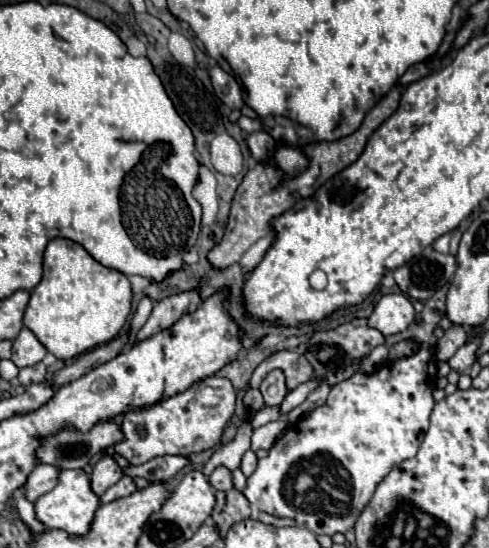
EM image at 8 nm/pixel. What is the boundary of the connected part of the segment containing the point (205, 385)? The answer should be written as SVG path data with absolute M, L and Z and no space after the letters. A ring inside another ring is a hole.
M213 375L197 381L187 391L177 393L169 399L163 399L151 407L129 411L121 423L123 441L115 443L113 449L129 461L129 465L147 463L159 455L189 455L195 451L205 451L213 445L219 445L221 435L235 411L235 389L231 381ZM143 425L147 437L137 437L135 427Z

